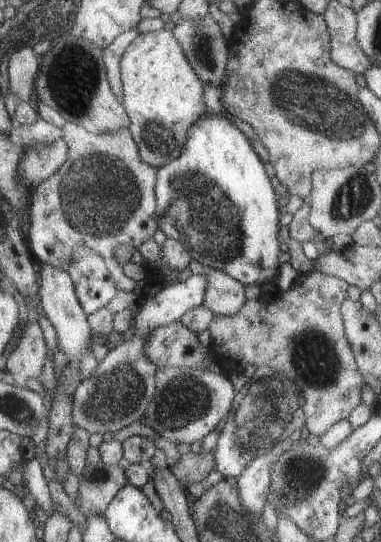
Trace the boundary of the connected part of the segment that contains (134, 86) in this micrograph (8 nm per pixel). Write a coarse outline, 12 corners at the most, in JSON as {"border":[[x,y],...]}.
{"border":[[172,29],[134,34],[122,60],[142,158],[178,160],[210,111]]}

